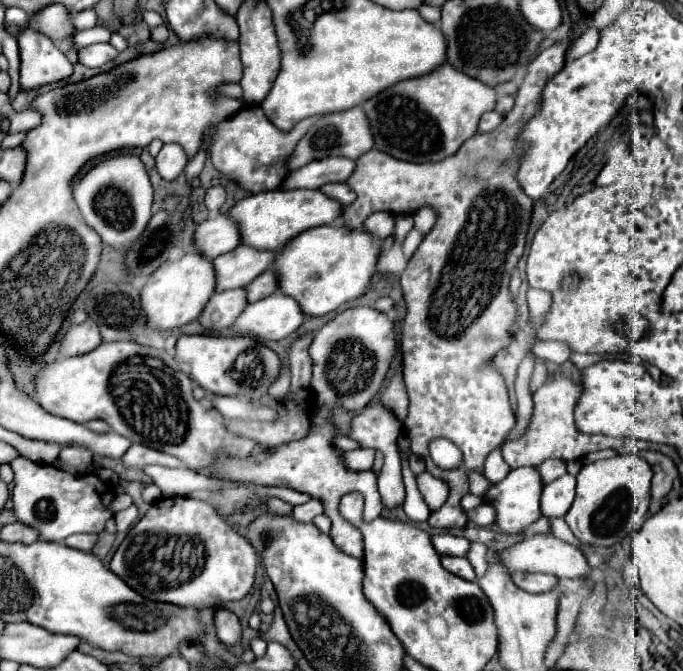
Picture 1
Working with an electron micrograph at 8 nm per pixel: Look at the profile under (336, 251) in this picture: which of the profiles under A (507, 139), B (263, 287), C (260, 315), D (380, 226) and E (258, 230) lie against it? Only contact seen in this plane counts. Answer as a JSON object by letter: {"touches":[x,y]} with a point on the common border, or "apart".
{"A":{"touches":[350,227]},"B":{"touches":[277,278]},"C":{"touches":[295,301]},"D":{"touches":[371,234]},"E":{"touches":[303,232]}}

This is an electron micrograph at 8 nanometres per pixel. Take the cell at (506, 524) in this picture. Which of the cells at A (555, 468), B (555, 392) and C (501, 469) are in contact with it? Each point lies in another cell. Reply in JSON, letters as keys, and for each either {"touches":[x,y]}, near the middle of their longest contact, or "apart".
{"A":{"touches":[539,476]},"B":{"touches":[523,466]},"C":{"touches":[502,479]}}

